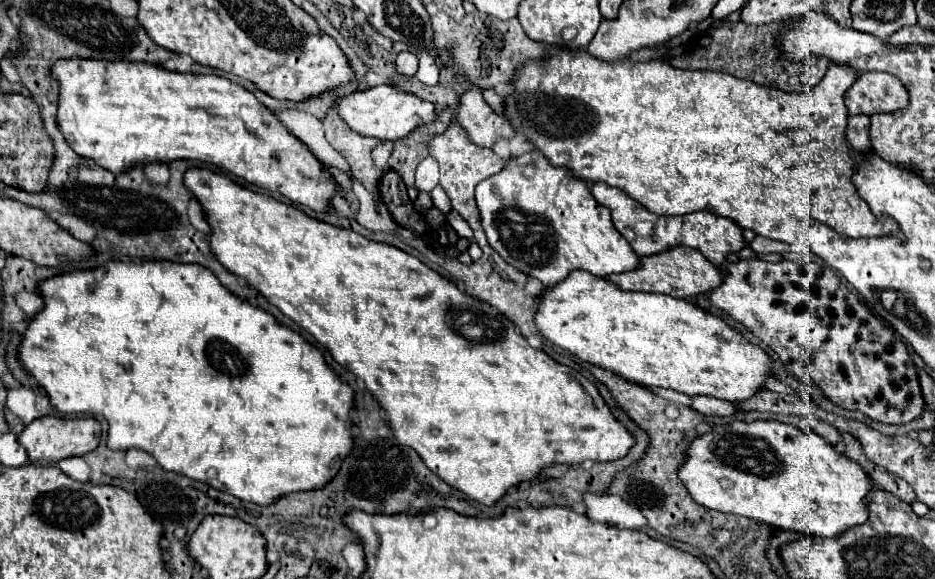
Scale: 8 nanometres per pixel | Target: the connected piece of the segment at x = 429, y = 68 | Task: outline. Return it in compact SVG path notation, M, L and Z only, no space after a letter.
M421 55L419 59L419 71L415 75L425 85L437 85L439 83L439 67L435 65L435 59L431 55Z

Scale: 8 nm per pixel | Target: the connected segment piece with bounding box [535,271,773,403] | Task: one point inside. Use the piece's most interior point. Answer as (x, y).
(655, 340)

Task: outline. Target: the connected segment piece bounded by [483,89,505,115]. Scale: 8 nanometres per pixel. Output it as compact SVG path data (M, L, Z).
M485 89L485 91L483 91L483 97L485 97L485 101L495 109L495 113L499 113L499 115L505 113L505 101L503 101L503 97L499 97L493 89Z

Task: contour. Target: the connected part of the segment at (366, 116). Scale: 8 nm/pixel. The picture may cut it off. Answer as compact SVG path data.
M377 85L367 91L349 93L337 103L337 113L359 135L375 137L381 141L401 139L401 137L409 135L413 129L417 129L421 125L429 125L437 119L437 111L429 101L419 99L413 93L403 93L393 85Z

